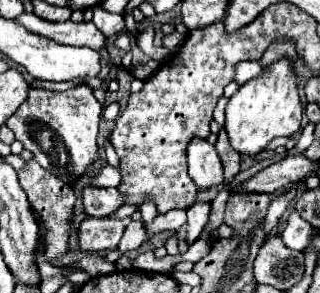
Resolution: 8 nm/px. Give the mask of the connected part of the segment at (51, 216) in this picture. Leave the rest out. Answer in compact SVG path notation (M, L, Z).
M35 159L27 161L27 167L23 169L21 175L21 183L23 189L29 195L29 203L31 207L43 217L45 221L45 229L47 229L47 237L45 237L45 257L47 261L61 257L67 251L67 237L69 237L69 221L73 215L73 205L75 205L75 193L71 191L71 187L67 183L63 183L59 177L51 175L49 171L45 171L43 167L39 167L39 163L35 163Z

